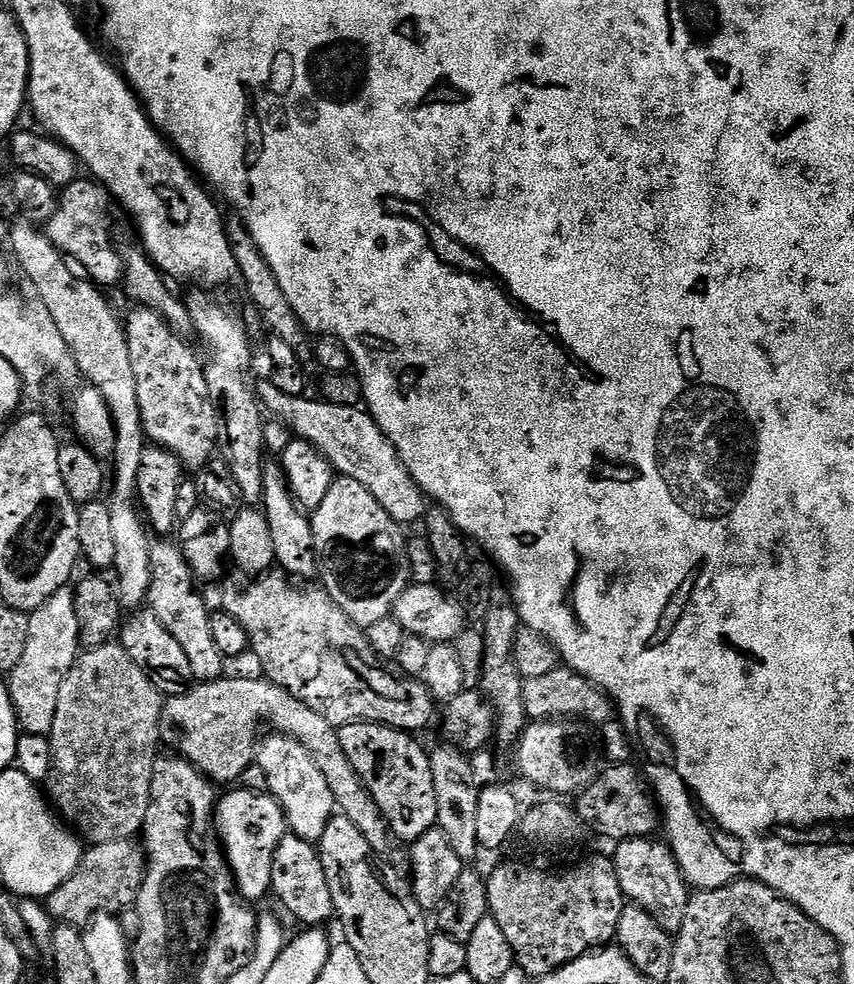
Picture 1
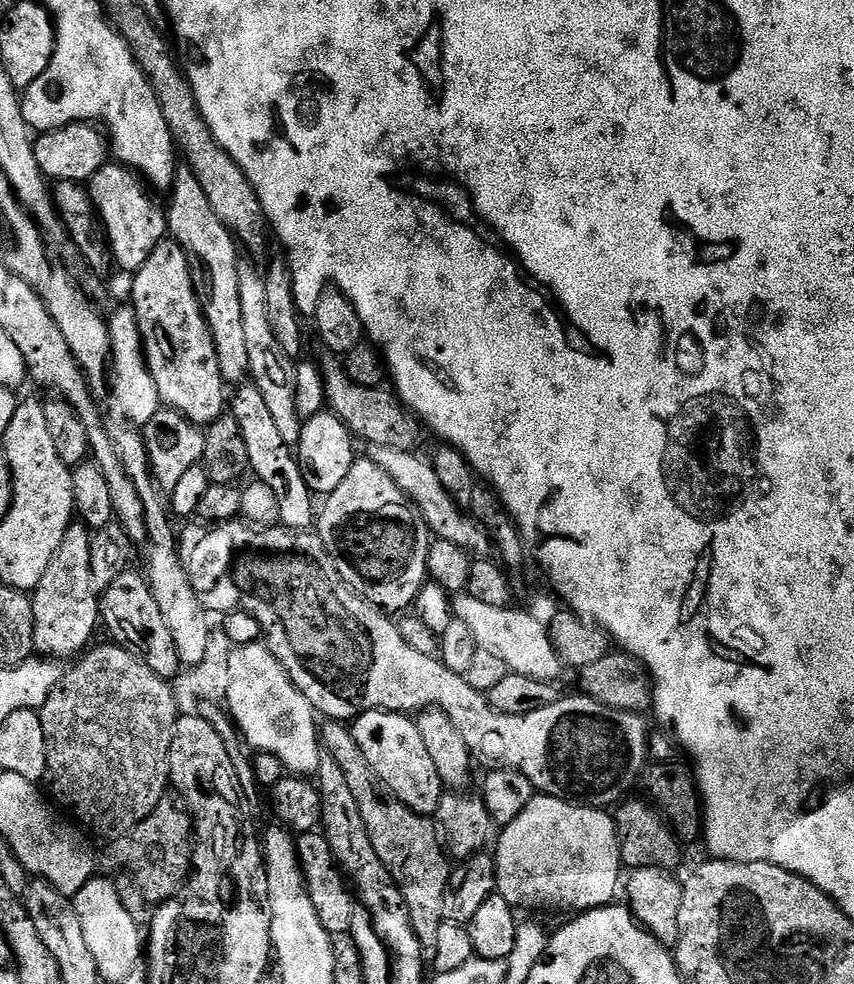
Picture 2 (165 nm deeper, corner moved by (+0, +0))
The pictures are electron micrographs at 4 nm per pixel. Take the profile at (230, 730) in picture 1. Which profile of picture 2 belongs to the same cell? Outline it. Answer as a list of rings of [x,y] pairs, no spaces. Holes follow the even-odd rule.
[[[328,722],[325,725],[322,728],[323,747],[332,755],[334,762],[342,766],[346,783],[354,798],[358,798],[358,810],[362,810],[362,822],[366,822],[374,854],[378,854],[382,866],[386,866],[392,875],[392,881],[398,890],[402,890],[414,934],[418,934],[418,942],[424,947],[425,953],[430,954],[438,939],[438,926],[446,923],[444,899],[453,869],[441,833],[431,819],[419,816],[401,800],[397,800],[395,794],[384,785],[382,778],[370,770],[370,762],[366,762],[362,750],[358,750],[358,742],[353,738],[351,727],[347,723]]]

